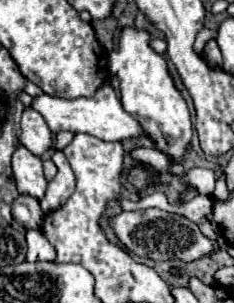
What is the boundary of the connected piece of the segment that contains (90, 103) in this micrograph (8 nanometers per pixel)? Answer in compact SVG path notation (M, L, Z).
M104 83L94 97L86 99L86 97L78 97L78 99L60 99L60 97L50 97L50 95L40 95L34 99L32 109L36 109L44 121L48 123L52 133L58 131L80 131L80 133L90 133L102 141L128 141L128 139L138 139L144 137L146 131L142 129L142 125L124 111L118 95L114 93L114 89Z

